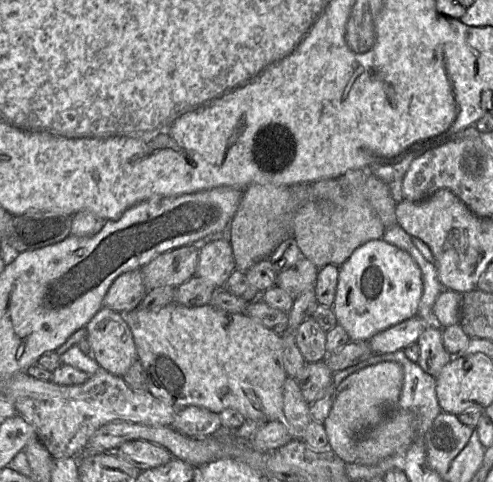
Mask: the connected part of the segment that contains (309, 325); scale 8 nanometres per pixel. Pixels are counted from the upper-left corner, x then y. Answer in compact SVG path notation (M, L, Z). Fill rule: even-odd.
M312 317L305 319L293 335L295 343L307 363L322 361L328 355L326 332Z

